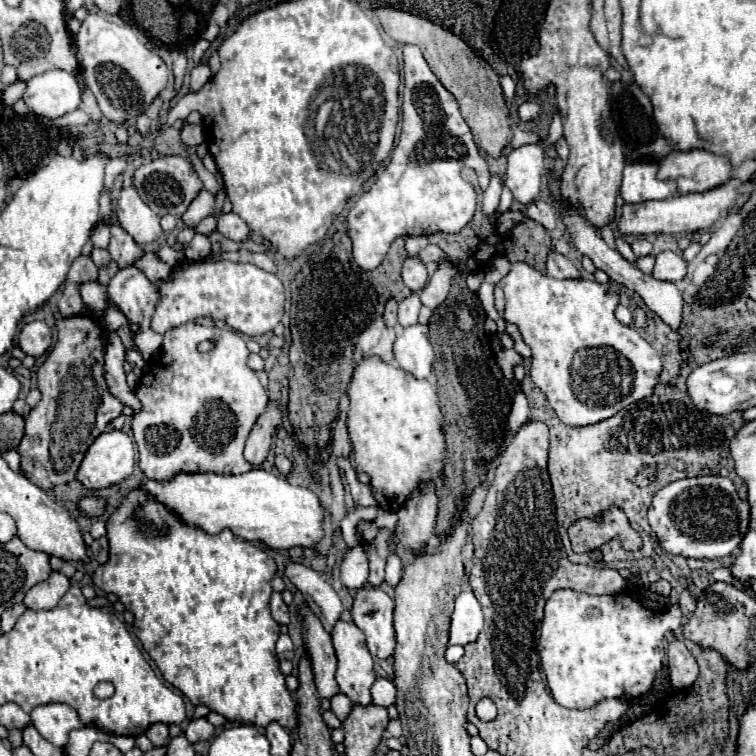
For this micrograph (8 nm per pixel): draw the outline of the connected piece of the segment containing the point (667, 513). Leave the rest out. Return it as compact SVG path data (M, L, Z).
M698 476L670 482L656 492L648 520L666 552L684 558L716 560L740 548L750 524L750 506L738 496L730 478Z

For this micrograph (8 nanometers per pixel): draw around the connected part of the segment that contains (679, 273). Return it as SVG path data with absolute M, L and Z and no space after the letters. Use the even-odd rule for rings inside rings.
M660 252L656 256L656 266L652 276L666 282L680 282L686 276L688 262L676 252Z

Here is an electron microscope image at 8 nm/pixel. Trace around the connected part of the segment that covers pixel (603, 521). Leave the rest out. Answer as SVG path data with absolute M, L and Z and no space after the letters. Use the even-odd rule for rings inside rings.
M616 506L604 510L600 514L600 520L598 518L574 520L572 526L568 528L568 536L574 552L590 552L616 536L626 550L638 550L642 546L640 534L630 528L626 514Z

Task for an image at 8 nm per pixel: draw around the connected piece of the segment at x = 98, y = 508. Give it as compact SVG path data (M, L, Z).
M84 498L80 502L80 508L86 512L86 516L98 516L104 510L104 502L98 498Z

